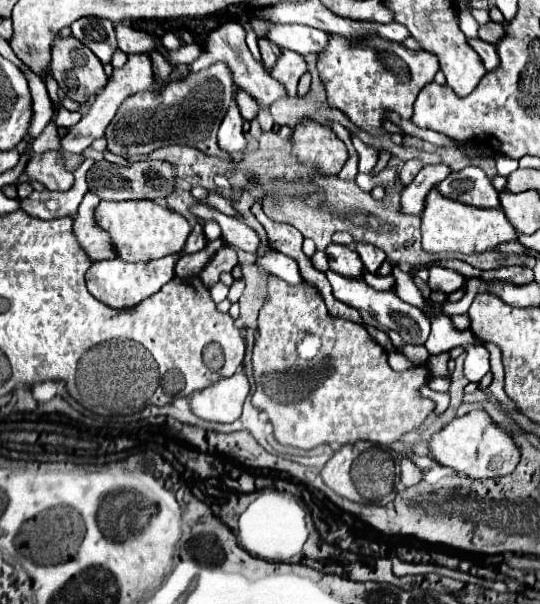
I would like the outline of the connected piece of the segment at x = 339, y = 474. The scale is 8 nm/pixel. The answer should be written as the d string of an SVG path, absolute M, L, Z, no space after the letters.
M355 442L355 444L343 444L333 458L325 464L325 468L321 470L321 478L323 482L335 490L339 496L353 500L353 502L365 502L365 498L357 492L353 480L351 480L351 464L353 460L367 450L371 444L369 442Z

